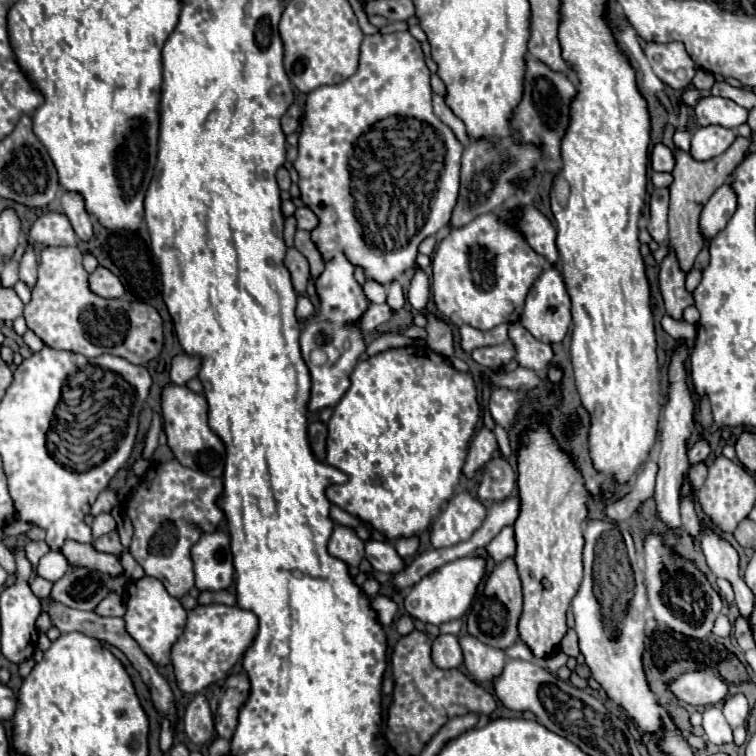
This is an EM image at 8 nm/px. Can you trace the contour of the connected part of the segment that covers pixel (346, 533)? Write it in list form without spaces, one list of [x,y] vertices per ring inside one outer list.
[[[336,525],[328,543],[328,551],[330,555],[346,561],[350,567],[356,567],[364,557],[364,541],[356,535],[352,527]]]

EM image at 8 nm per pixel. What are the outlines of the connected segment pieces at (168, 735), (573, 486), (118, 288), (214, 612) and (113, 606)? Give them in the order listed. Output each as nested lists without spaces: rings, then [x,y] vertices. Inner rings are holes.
[[[167,718],[162,719],[160,732],[160,749],[167,753],[173,746],[174,735]]]
[[[534,425],[532,431],[524,437],[524,449],[518,453],[518,487],[520,487],[520,499],[522,499],[522,509],[520,515],[514,523],[516,531],[516,565],[524,589],[524,609],[522,617],[518,623],[518,633],[522,643],[528,645],[532,655],[536,659],[544,659],[548,655],[554,655],[560,647],[562,637],[566,635],[566,611],[570,607],[572,597],[576,595],[582,579],[582,549],[584,549],[584,537],[582,537],[582,521],[586,517],[586,501],[588,495],[584,495],[586,487],[582,483],[580,473],[570,465],[570,459],[566,453],[562,453],[556,445],[552,435],[548,435],[546,425]],[[546,575],[556,575],[556,581],[552,591],[544,591],[540,585],[540,579]]]
[[[98,267],[94,273],[90,273],[88,283],[90,283],[90,291],[104,299],[118,299],[126,293],[120,279],[104,267]]]
[[[198,605],[188,611],[188,621],[180,639],[172,645],[170,661],[178,687],[184,693],[198,693],[226,677],[226,673],[240,661],[244,651],[252,645],[258,631],[258,619],[252,611],[228,605]]]
[[[110,593],[102,603],[98,603],[96,613],[102,617],[122,617],[126,613],[126,607],[124,607],[120,595]]]

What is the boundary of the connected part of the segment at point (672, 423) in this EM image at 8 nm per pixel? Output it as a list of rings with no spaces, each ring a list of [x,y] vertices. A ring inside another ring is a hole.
[[[680,347],[670,365],[670,395],[668,395],[668,405],[664,407],[664,421],[662,421],[662,439],[660,439],[660,453],[658,453],[658,477],[656,477],[656,503],[658,503],[658,513],[660,517],[674,529],[678,531],[680,527],[680,483],[684,479],[684,471],[688,467],[688,457],[686,457],[686,439],[694,431],[694,401],[688,393],[686,387],[686,371],[684,371],[684,357],[686,357],[686,347]]]

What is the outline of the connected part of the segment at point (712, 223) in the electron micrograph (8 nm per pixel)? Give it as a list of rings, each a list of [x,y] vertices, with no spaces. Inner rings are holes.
[[[724,183],[708,201],[708,207],[704,207],[704,215],[700,215],[700,231],[704,231],[706,239],[712,239],[718,231],[726,227],[730,217],[734,215],[738,207],[736,191],[730,183]]]

